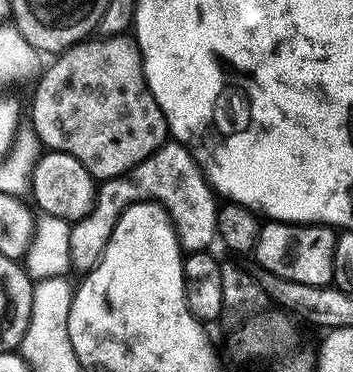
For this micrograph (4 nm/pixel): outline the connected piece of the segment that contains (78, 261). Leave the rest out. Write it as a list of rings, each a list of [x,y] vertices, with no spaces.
[[[170,139],[134,169],[101,182],[97,186],[94,205],[88,215],[71,224],[70,264],[75,270],[79,269],[79,274],[85,275],[94,268],[95,263],[102,258],[104,247],[110,242],[110,236],[122,212],[139,201],[160,203],[170,214],[170,220],[178,230],[178,244],[183,250],[206,251],[211,248],[210,244],[215,244],[220,208],[216,190],[207,181],[206,174],[198,166],[198,161],[191,155],[190,150]]]

